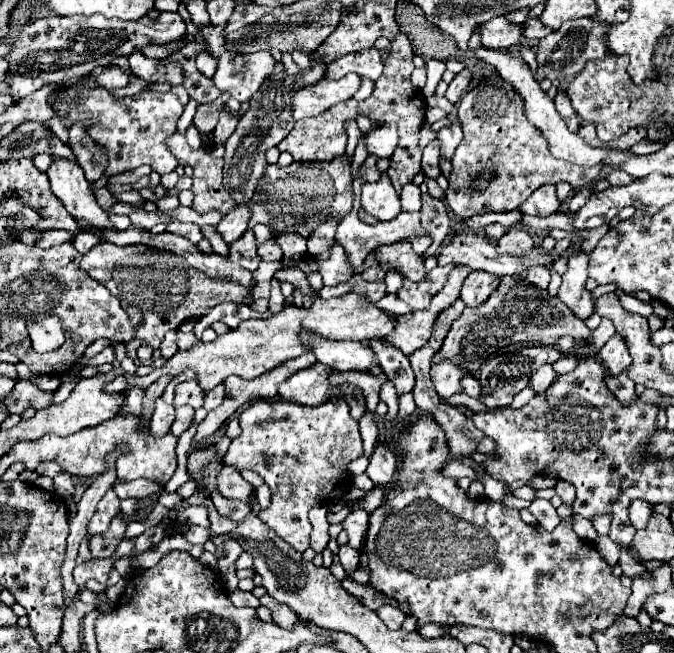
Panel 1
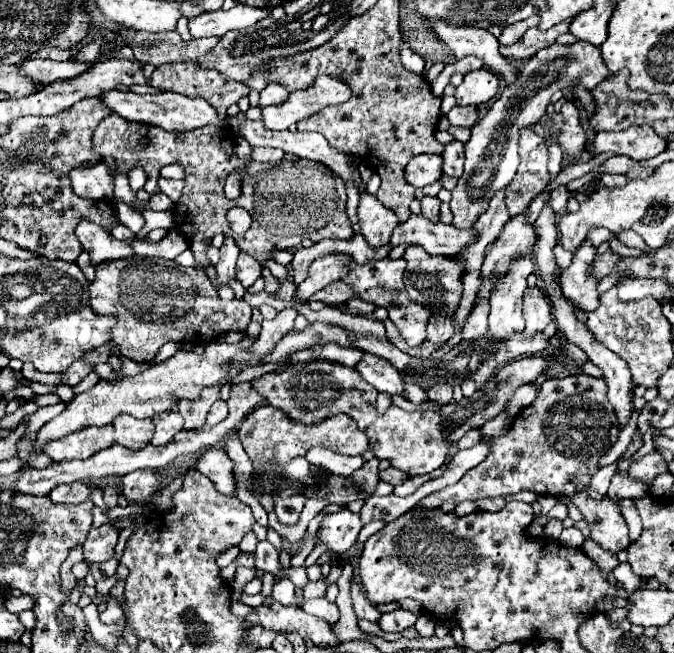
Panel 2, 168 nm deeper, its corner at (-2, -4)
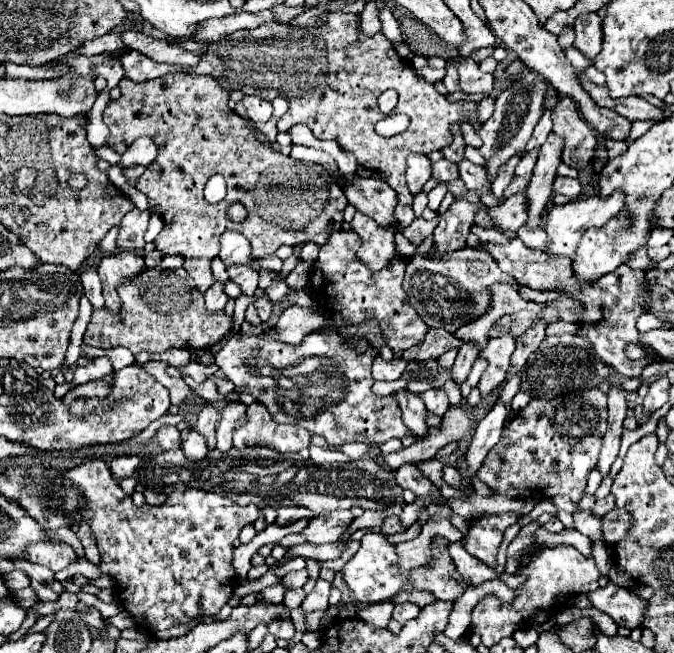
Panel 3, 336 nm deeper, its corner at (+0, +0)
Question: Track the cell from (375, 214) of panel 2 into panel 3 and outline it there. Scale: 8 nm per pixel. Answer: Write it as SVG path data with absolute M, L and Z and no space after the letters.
M356 212L350 226L352 226L352 232L360 236L360 242L362 242L358 248L360 262L374 272L382 270L396 254L394 232L378 226L372 218L366 218L366 214L362 212Z

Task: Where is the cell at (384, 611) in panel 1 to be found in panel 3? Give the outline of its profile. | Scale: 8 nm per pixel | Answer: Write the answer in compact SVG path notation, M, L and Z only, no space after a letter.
M402 602L402 604L396 604L396 606L394 606L394 618L396 618L400 624L416 618L418 614L420 614L420 606L416 606L416 604L412 604L412 602Z

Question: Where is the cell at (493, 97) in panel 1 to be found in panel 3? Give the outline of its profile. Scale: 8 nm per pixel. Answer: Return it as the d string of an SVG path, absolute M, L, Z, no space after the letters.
M532 150L532 152L526 152L526 154L522 156L520 164L516 166L516 172L514 172L512 182L510 182L508 188L504 190L504 196L512 196L512 194L516 194L516 192L522 192L522 190L528 186L530 174L532 174L534 164L536 164L536 154L538 154L538 150Z

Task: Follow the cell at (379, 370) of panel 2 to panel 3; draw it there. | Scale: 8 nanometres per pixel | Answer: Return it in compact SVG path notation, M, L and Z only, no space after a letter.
M398 390L394 392L394 396L398 398L400 406L402 406L402 418L406 422L406 426L410 428L410 432L414 434L414 438L426 438L428 436L428 424L426 424L426 406L422 402L420 396L412 394L412 392L404 392Z

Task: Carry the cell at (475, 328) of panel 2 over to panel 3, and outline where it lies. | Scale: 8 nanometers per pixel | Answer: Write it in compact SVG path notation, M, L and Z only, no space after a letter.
M462 344L460 352L458 352L458 358L456 358L454 366L452 366L452 380L454 380L458 386L466 380L470 368L472 368L472 364L474 364L474 358L478 358L478 354L480 354L480 352L478 352L474 346Z

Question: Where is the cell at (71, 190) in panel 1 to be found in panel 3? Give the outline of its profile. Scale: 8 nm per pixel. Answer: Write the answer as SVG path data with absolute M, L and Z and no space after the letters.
M118 252L118 254L108 254L102 256L100 266L98 266L98 276L102 280L102 292L106 300L106 308L112 314L120 314L122 302L118 296L118 288L136 278L146 270L144 258L132 252Z

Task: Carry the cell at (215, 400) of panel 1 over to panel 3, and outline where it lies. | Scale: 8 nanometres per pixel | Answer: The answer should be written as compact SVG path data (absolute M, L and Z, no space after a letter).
M204 404L198 412L196 430L206 438L208 448L216 448L216 422L220 420L220 412L216 404Z

